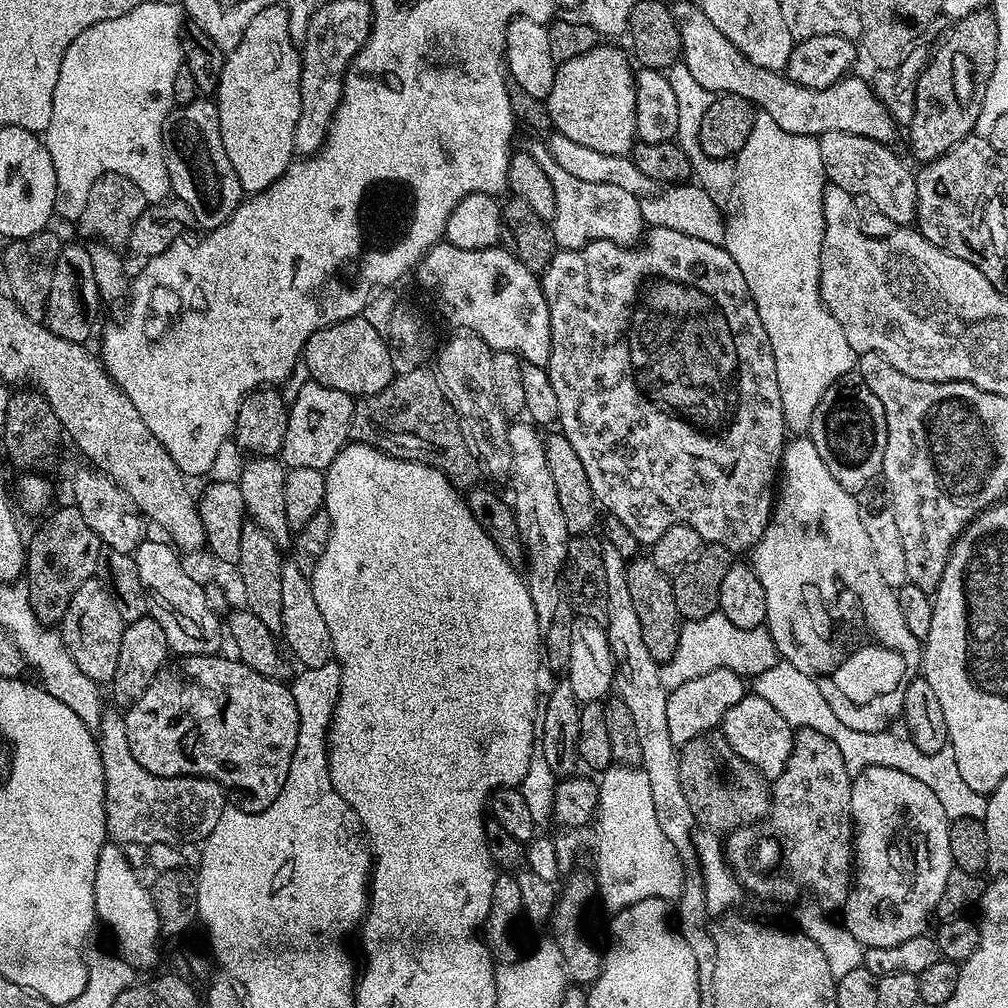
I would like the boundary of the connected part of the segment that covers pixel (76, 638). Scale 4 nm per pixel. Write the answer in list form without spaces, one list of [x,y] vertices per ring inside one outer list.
[[[99,579],[82,582],[82,586],[74,590],[62,621],[64,645],[66,650],[70,650],[70,658],[74,658],[78,670],[82,670],[82,674],[86,674],[86,678],[95,684],[107,685],[114,678],[114,670],[118,670],[118,654],[122,650],[125,623],[122,614],[118,614],[112,593]]]

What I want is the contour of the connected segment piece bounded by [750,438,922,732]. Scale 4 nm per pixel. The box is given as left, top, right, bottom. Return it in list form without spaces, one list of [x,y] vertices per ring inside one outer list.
[[[789,439],[784,445],[782,471],[778,476],[778,499],[775,501],[772,517],[768,519],[768,529],[750,550],[752,569],[758,574],[758,582],[762,582],[762,590],[766,590],[766,614],[768,615],[766,627],[768,633],[772,635],[772,641],[780,651],[781,657],[790,661],[794,666],[798,666],[798,670],[802,670],[802,674],[806,674],[806,678],[816,681],[818,690],[822,690],[822,698],[826,698],[826,702],[830,706],[830,710],[834,710],[838,722],[850,726],[850,730],[882,732],[891,725],[888,724],[891,720],[899,721],[901,719],[906,690],[910,686],[910,682],[917,679],[922,668],[922,644],[921,641],[916,640],[914,634],[910,634],[910,629],[906,626],[906,618],[903,617],[902,609],[898,604],[897,589],[886,586],[886,582],[882,582],[882,574],[878,574],[878,566],[874,562],[870,550],[870,538],[858,518],[855,495],[846,491],[842,486],[838,486],[834,474],[830,474],[830,470],[826,470],[826,462],[822,462],[822,454],[818,454],[812,439],[792,439]]]

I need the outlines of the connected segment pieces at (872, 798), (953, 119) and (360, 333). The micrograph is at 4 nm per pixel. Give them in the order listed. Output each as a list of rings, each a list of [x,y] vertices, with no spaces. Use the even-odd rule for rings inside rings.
[[[870,766],[855,773],[852,781],[854,879],[842,909],[842,923],[865,948],[898,946],[898,942],[918,938],[929,931],[928,919],[933,919],[946,878],[950,878],[954,867],[949,823],[942,802],[938,802],[938,794],[934,794],[930,786],[918,782],[918,778],[910,778],[910,774],[902,774],[902,770],[890,766]]]
[[[980,8],[974,14],[955,21],[951,25],[952,33],[931,53],[931,59],[924,65],[914,84],[916,113],[912,116],[912,125],[908,136],[912,139],[912,156],[919,162],[936,160],[946,154],[958,142],[973,135],[978,128],[978,113],[982,110],[982,98],[986,98],[986,86],[990,86],[990,74],[994,74],[994,62],[998,54],[998,22],[988,8]]]
[[[361,314],[310,334],[302,361],[315,383],[342,390],[354,398],[378,394],[378,390],[386,390],[394,375],[392,352],[384,337],[385,333],[375,329]]]

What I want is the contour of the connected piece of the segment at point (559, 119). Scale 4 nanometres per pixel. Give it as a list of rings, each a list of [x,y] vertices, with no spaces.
[[[598,44],[578,58],[561,61],[556,67],[554,86],[545,100],[545,108],[553,129],[580,146],[604,154],[625,156],[635,145],[635,73],[618,48]]]

